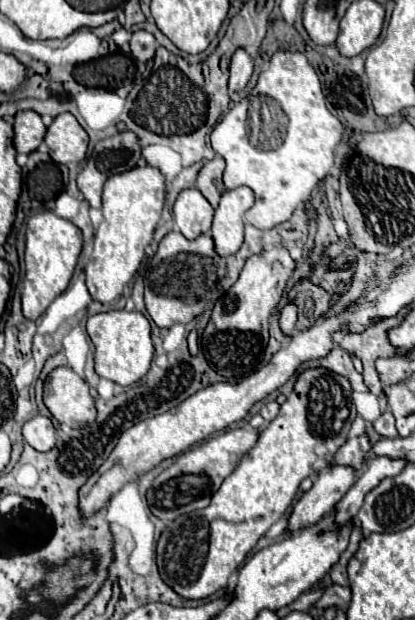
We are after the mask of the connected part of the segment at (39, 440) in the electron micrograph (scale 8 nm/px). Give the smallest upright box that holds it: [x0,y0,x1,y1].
[22,415,56,451]

